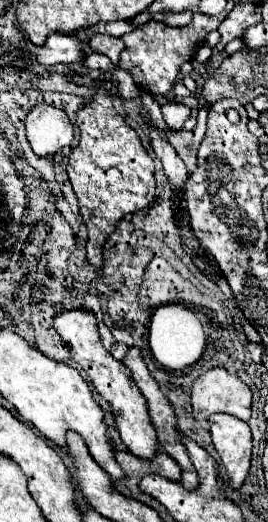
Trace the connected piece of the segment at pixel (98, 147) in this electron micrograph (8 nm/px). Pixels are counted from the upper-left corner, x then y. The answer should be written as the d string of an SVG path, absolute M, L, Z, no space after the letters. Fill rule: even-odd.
M98 92L76 112L76 124L80 128L80 144L70 154L68 178L78 196L80 216L88 226L88 262L102 268L102 248L112 228L122 216L146 208L154 198L154 160L144 150L138 134L114 110L106 92Z

